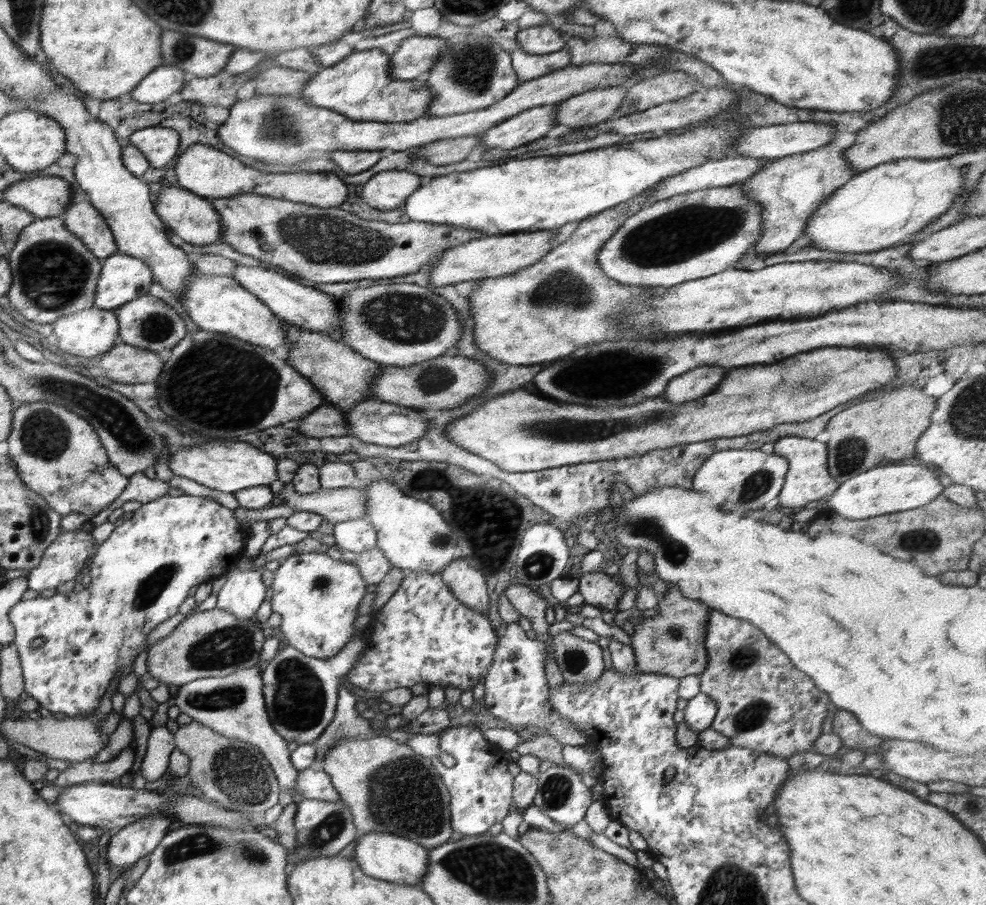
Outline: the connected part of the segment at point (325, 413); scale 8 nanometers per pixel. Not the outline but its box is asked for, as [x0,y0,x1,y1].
[295,404,348,438]

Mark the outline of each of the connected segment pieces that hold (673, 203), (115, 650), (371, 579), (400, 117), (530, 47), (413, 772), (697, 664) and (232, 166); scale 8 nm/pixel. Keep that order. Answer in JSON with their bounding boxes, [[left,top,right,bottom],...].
[[596,185,762,287],[9,495,247,718],[340,544,393,585],[299,49,430,122],[516,24,565,55],[320,734,454,850],[632,585,711,679],[174,143,350,208]]

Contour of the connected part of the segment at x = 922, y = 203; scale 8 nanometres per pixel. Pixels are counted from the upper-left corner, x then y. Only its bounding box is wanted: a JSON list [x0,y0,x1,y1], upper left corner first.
[804,158,964,252]

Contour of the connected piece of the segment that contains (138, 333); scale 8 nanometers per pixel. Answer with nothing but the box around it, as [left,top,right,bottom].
[114,295,186,354]

